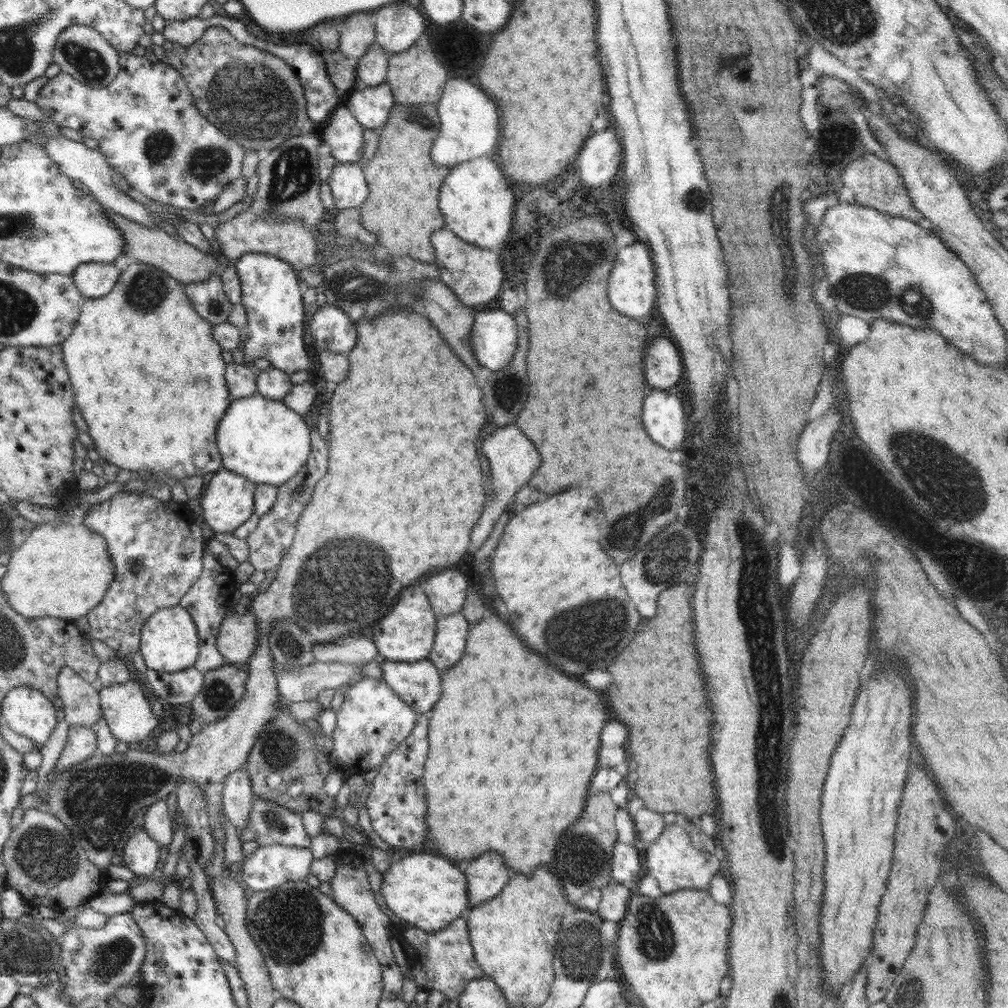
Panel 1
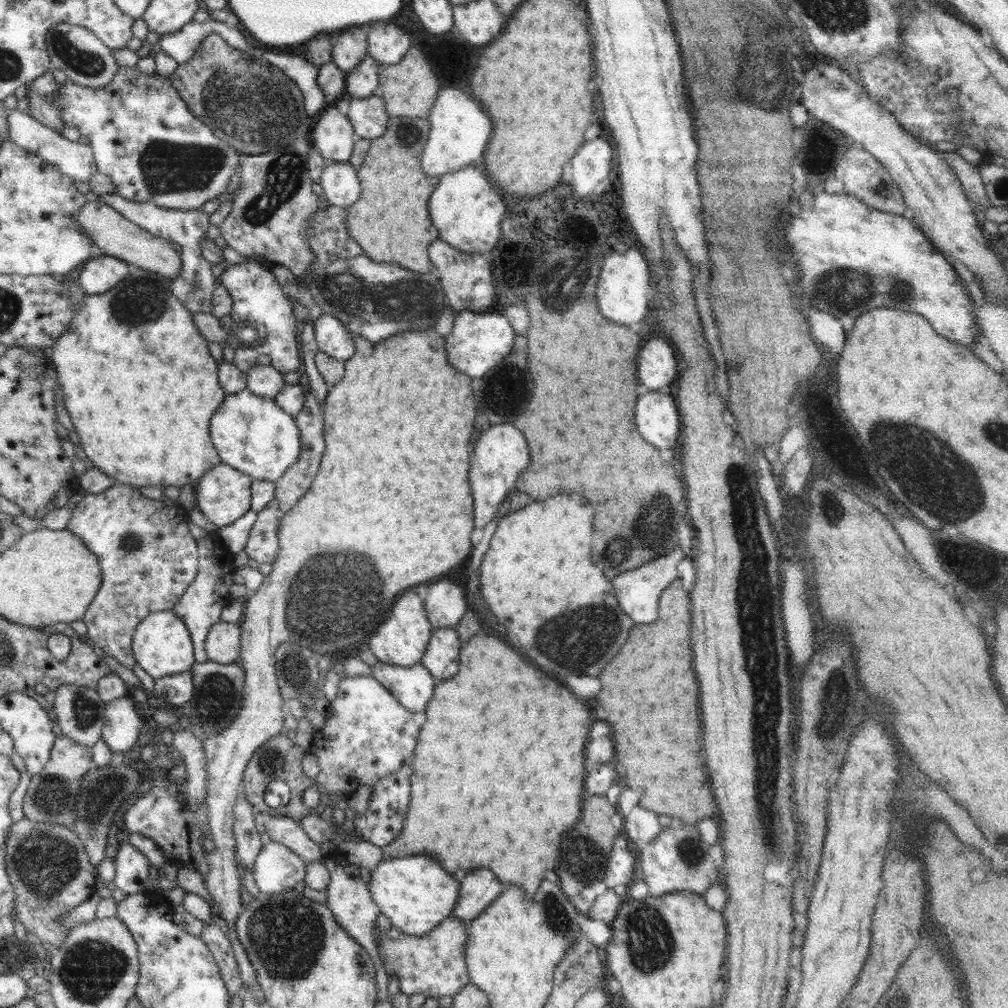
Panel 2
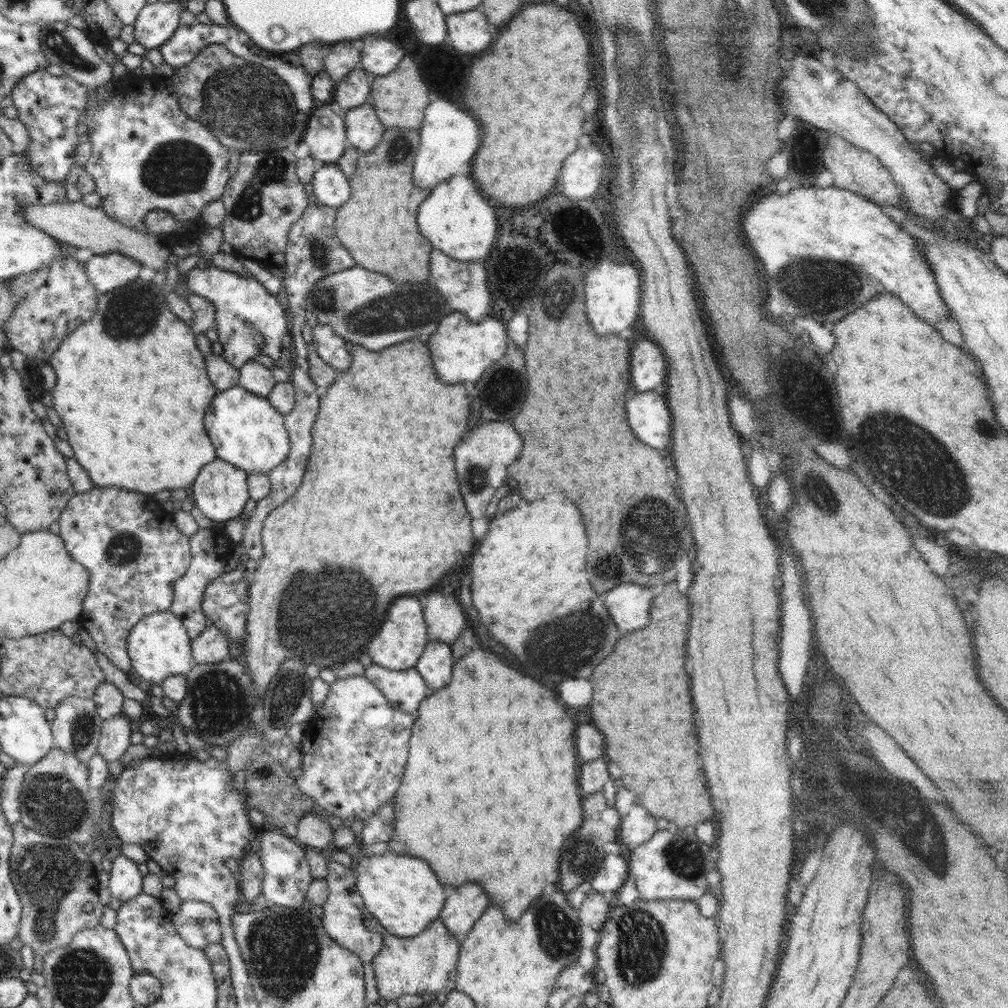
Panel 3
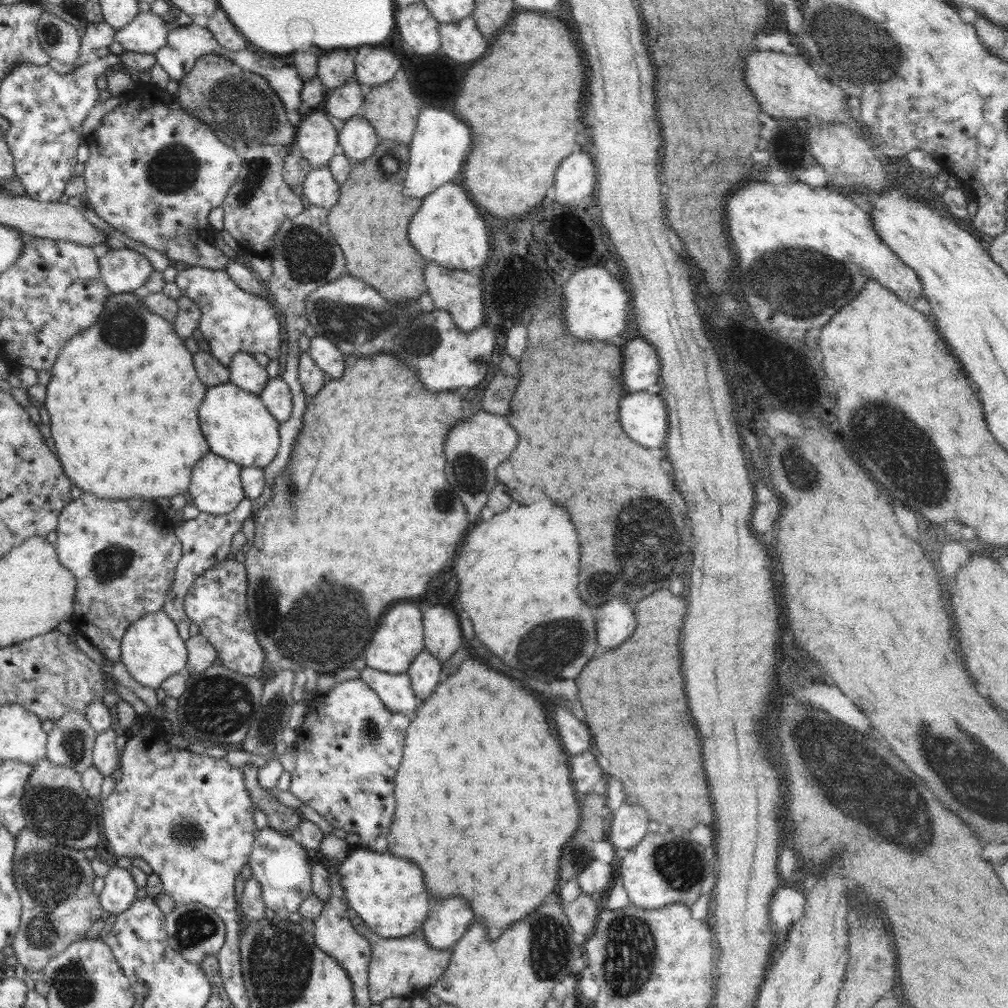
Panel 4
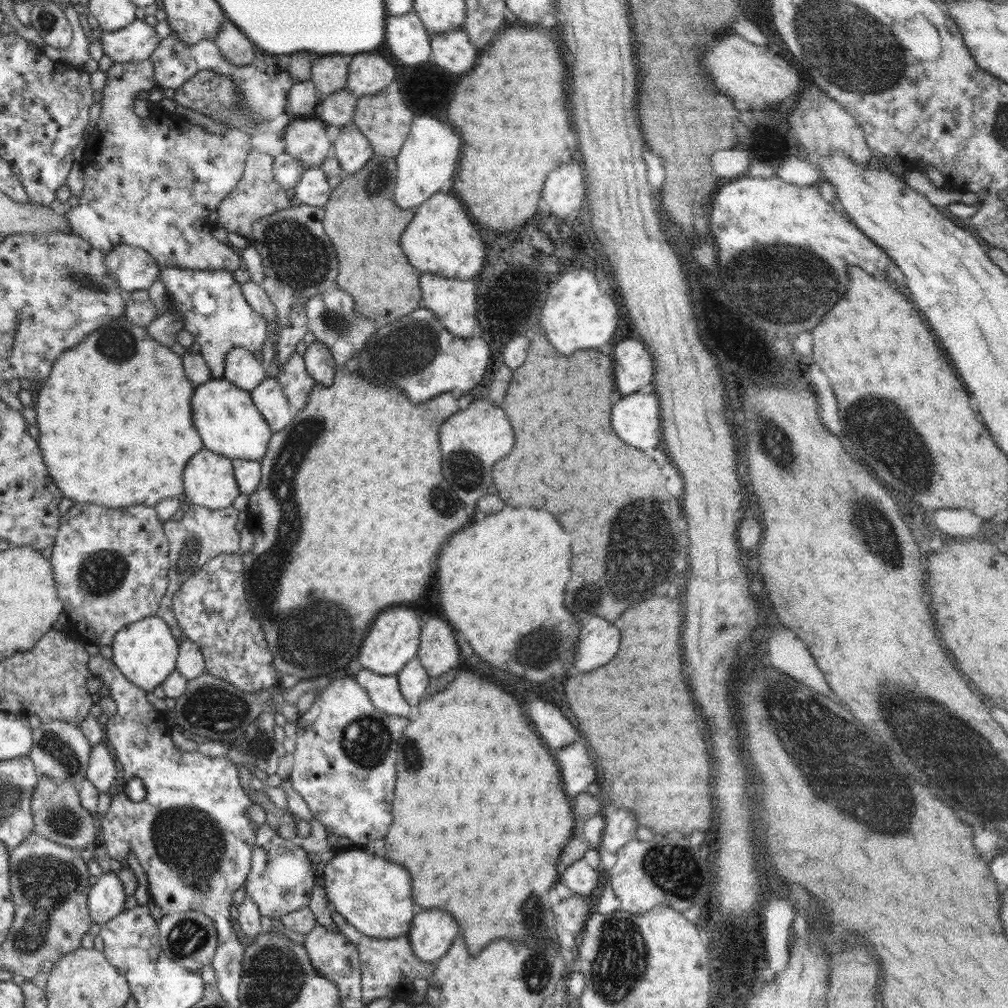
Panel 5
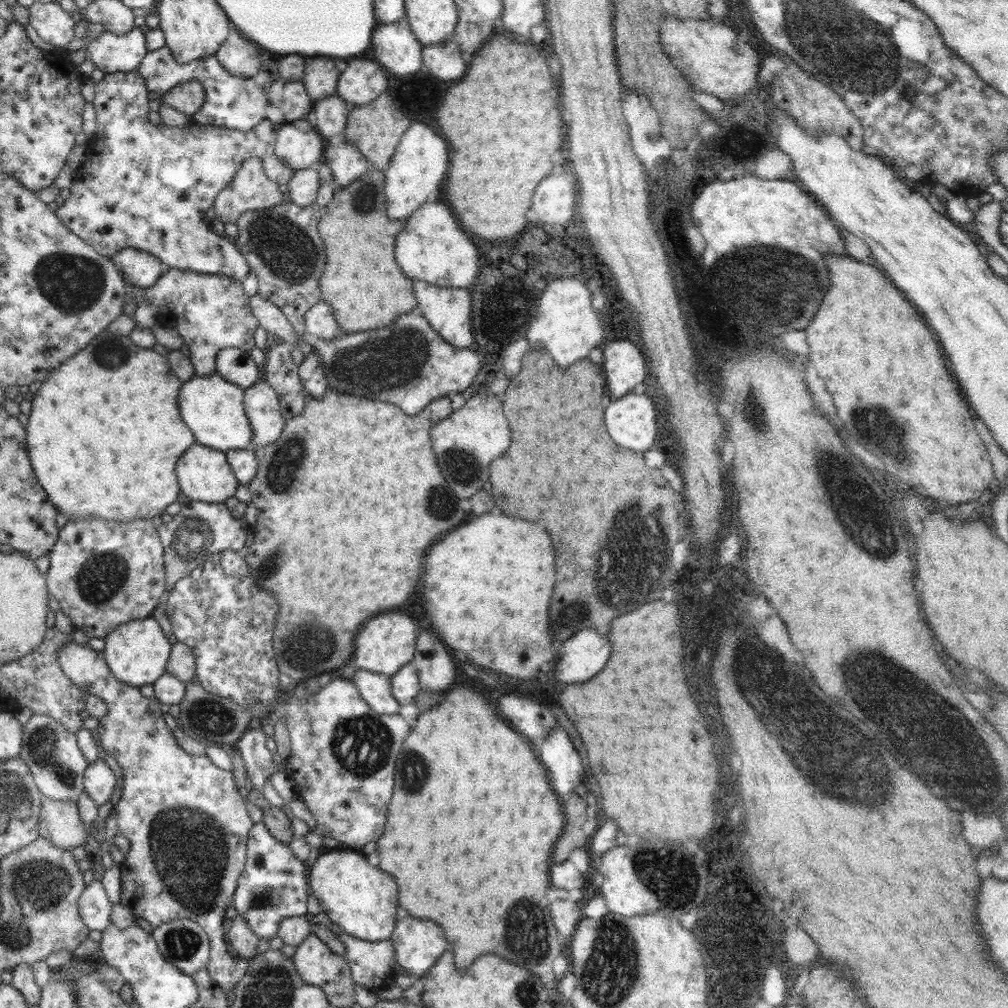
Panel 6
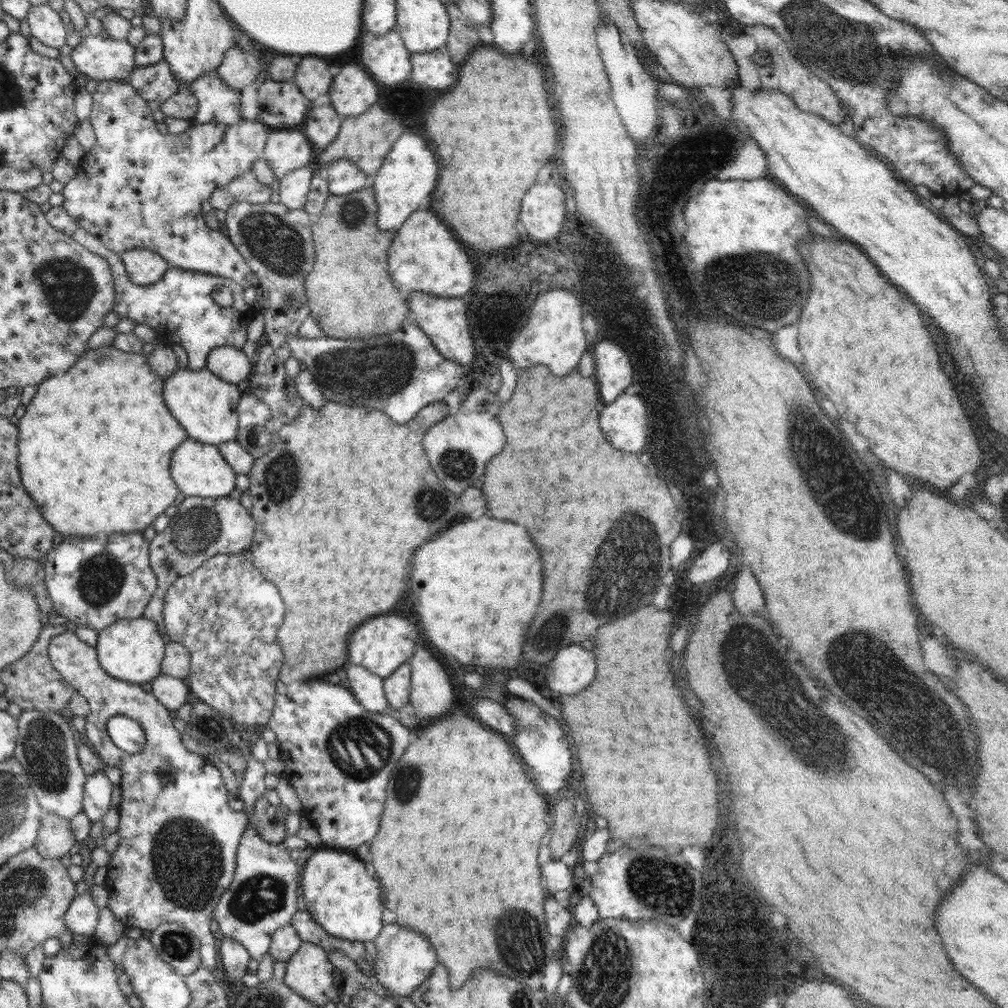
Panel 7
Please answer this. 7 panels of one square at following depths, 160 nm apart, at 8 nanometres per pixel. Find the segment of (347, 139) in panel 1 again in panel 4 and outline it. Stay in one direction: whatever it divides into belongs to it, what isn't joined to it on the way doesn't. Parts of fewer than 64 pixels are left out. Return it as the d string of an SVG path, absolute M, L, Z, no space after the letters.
M314 111L296 129L294 141L302 156L314 169L326 167L339 151L338 133L330 123L328 114Z

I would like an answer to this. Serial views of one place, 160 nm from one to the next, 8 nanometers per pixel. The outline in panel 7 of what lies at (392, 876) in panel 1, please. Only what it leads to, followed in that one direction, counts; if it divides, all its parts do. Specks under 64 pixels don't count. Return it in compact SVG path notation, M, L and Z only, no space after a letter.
M317 848L302 870L301 889L306 911L332 937L368 942L382 932L382 892L380 884L366 873L364 862L354 853Z

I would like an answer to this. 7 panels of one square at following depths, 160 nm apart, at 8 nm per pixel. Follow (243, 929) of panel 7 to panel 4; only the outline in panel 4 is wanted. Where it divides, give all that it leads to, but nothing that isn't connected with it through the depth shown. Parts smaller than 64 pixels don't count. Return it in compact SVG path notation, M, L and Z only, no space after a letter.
M267 826L257 832L252 843L249 865L253 876L260 883L265 908L270 908L278 914L296 912L300 903L312 893L312 864L307 849L291 836L284 835L276 829Z

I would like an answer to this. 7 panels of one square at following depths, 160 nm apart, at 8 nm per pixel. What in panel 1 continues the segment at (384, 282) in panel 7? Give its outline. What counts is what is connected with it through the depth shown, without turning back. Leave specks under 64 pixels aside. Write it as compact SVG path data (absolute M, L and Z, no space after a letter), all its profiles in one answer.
M395 105L387 123L378 130L376 154L362 165L370 192L358 210L363 227L377 236L377 242L389 256L411 256L420 262L434 263L431 236L445 226L439 207L439 188L450 167L436 166L429 155L439 133L438 125L422 126L414 121L413 109Z

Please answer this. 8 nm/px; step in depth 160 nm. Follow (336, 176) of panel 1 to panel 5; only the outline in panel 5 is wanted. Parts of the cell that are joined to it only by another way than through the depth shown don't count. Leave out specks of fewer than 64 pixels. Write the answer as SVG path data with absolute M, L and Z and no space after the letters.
M305 169L295 186L295 202L323 207L331 195L331 188L322 169Z

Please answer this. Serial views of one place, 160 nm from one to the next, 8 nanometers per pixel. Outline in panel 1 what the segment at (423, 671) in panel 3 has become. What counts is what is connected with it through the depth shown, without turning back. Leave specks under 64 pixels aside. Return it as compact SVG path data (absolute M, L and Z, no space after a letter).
M461 612L437 617L434 644L427 659L440 672L454 666L462 658L470 626Z

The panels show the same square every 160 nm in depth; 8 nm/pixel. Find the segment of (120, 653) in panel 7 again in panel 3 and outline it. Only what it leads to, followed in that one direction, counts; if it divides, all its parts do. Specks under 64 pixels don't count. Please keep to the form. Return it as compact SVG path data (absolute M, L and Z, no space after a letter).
M170 610L143 616L133 625L127 638L127 653L134 672L157 685L168 676L187 675L194 665L188 631L179 617Z

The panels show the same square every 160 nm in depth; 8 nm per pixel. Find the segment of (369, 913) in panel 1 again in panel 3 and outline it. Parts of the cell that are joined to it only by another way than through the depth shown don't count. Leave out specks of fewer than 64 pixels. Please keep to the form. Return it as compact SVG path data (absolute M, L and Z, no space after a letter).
M335 860L328 861L325 880L327 881L329 893L323 905L321 921L324 930L326 930L326 935L338 943L340 947L346 948L346 951L356 954L358 959L364 963L366 1005L376 1005L380 1000L380 995L378 995L378 989L376 989L372 961L382 951L384 940L379 933L366 928L364 925L362 912L364 912L365 906L360 893L356 890L355 870L351 869L350 865L344 866Z

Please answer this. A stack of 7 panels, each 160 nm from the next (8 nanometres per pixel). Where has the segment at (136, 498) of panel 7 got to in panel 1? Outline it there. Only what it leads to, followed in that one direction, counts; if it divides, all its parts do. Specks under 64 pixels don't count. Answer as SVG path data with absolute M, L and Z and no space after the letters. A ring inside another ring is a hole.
M134 261L121 271L114 288L107 295L84 300L76 326L61 343L75 406L84 417L88 434L102 460L120 470L166 474L180 481L192 476L204 477L223 469L216 429L232 400L225 381L227 363L221 357L223 348L212 336L212 324L192 308L184 287L185 283L163 270ZM202 452L210 456L210 462L204 468L197 468L194 456Z

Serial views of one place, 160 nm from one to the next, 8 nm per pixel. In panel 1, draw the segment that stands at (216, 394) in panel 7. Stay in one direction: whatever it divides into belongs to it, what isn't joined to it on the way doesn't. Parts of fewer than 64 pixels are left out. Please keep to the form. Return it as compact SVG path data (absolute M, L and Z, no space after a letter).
M261 394L232 399L216 429L223 469L244 476L253 484L280 486L307 464L311 452L310 429L305 418L282 401Z

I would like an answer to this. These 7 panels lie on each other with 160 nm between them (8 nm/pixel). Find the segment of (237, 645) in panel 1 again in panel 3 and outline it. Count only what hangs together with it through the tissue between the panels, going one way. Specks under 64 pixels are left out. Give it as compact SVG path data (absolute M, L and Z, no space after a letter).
M213 624L191 640L191 656L197 664L217 663L237 657L226 635Z

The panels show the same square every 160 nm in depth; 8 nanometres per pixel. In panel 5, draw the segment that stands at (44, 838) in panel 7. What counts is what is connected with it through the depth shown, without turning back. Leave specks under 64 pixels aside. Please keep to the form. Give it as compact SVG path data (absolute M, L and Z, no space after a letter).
M41 777L35 786L31 809L34 833L80 851L89 844L94 844L98 829L94 821L96 815L82 806L77 788L78 784L73 782L55 782L55 780Z

